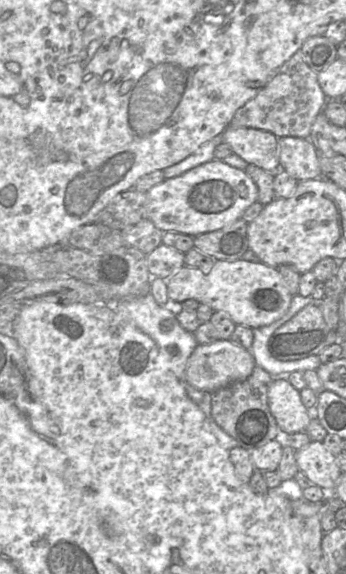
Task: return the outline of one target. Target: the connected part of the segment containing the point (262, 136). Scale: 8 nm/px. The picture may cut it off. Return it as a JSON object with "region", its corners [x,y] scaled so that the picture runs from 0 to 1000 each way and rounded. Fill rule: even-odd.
{"region":[[[659,220],[645,235],[645,247],[659,249],[673,265],[772,300],[795,301],[809,294],[803,240],[777,228]]]}

